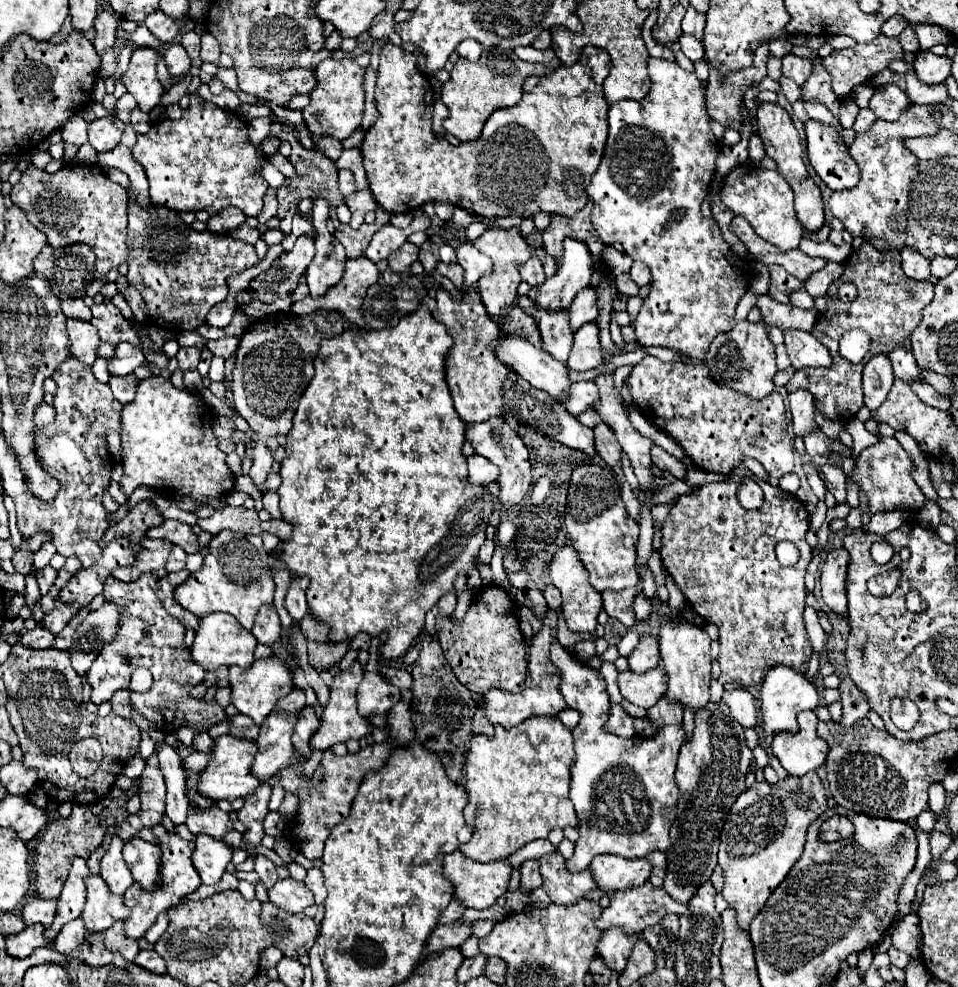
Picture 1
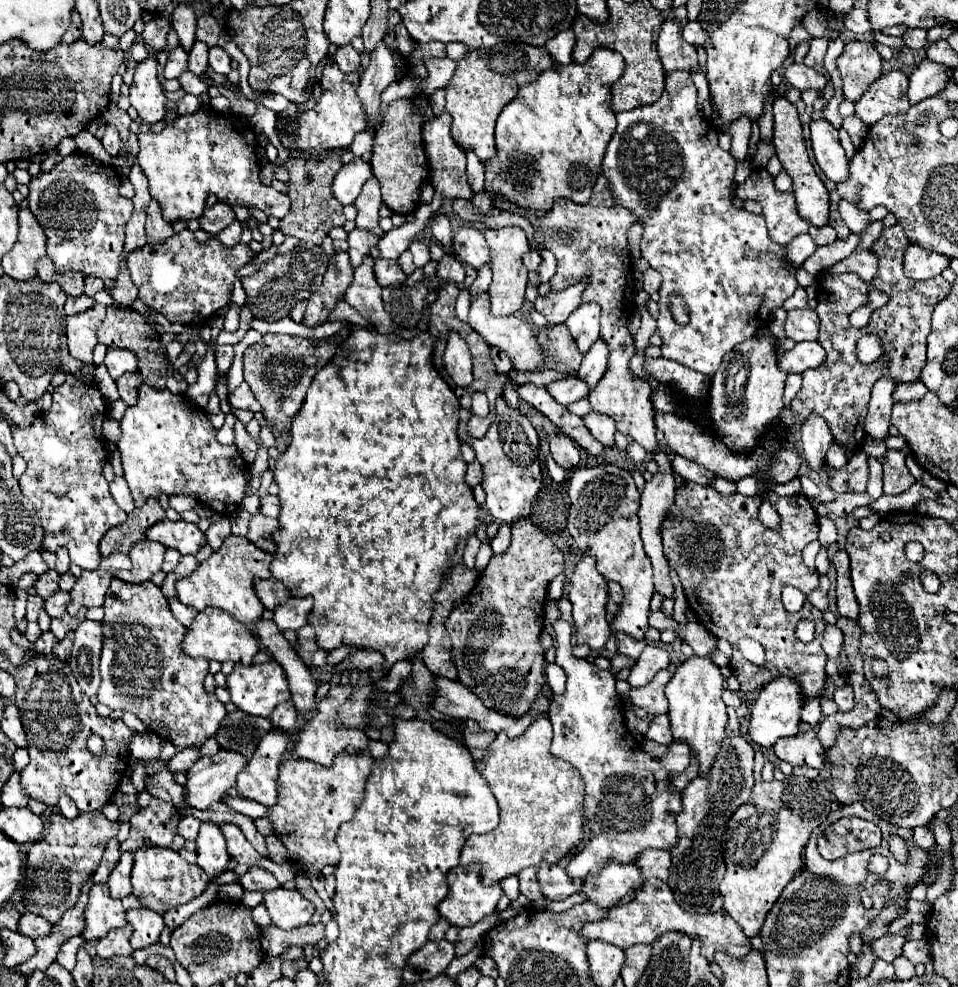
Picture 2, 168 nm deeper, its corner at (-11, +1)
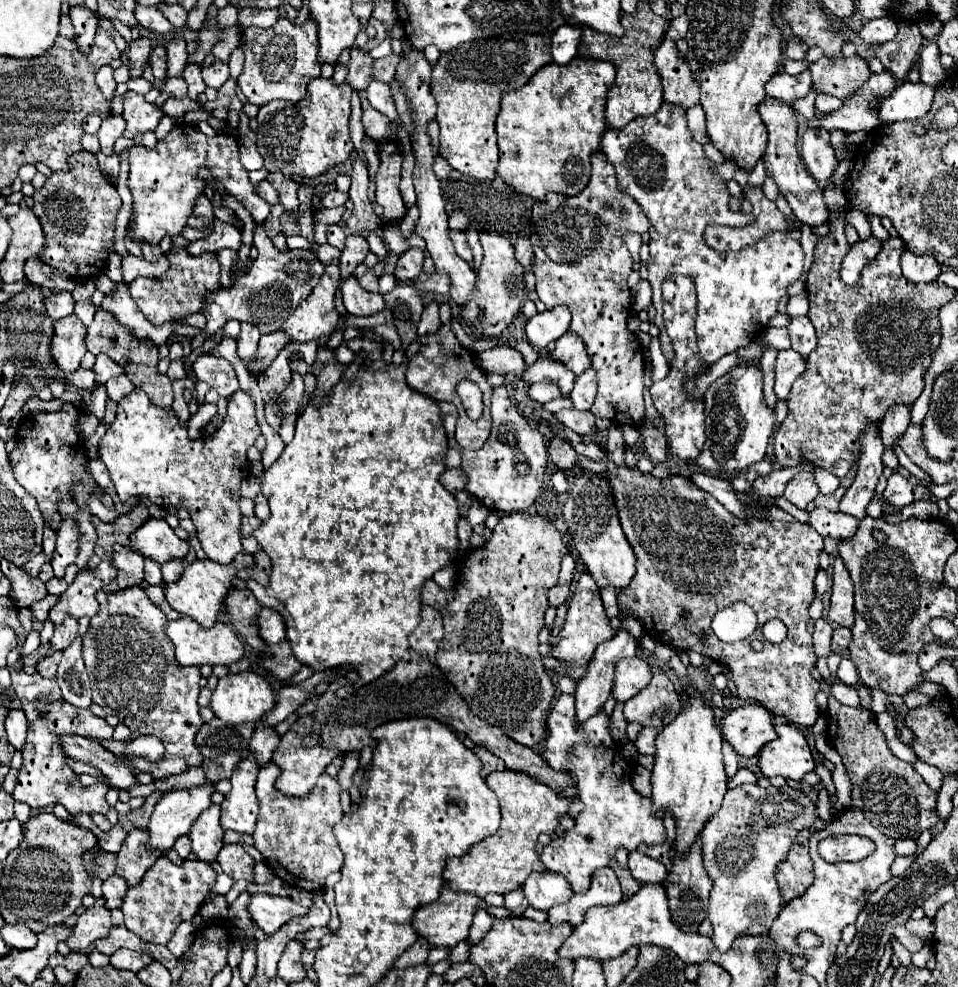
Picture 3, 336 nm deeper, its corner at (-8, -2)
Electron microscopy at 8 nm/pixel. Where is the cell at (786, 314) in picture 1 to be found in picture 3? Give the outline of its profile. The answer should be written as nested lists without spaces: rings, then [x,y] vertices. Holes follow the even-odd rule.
[[[791,317],[787,329],[791,335],[791,349],[805,359],[817,347],[817,335],[811,321],[807,317]]]

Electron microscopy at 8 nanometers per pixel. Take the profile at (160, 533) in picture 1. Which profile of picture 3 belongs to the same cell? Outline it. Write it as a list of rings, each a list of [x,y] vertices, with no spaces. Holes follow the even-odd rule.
[[[149,517],[131,533],[129,549],[139,551],[139,555],[145,555],[145,559],[155,563],[167,563],[171,559],[181,559],[189,551],[189,543],[179,539],[167,521]]]

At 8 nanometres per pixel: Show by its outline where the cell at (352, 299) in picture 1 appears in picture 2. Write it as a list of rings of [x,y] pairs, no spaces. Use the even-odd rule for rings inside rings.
[[[368,254],[364,258],[364,262],[354,270],[354,280],[348,286],[344,300],[352,308],[356,308],[360,312],[360,316],[364,316],[376,332],[390,334],[398,326],[392,324],[392,320],[388,318],[388,314],[382,306],[380,292],[382,292],[382,288],[374,276],[374,258]]]

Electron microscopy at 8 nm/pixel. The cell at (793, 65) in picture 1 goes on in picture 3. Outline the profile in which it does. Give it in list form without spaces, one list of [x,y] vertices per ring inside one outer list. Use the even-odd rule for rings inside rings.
[[[809,69],[801,71],[799,75],[789,75],[785,71],[779,71],[769,79],[769,83],[765,85],[765,91],[771,99],[791,105],[795,99],[801,99],[811,91]]]

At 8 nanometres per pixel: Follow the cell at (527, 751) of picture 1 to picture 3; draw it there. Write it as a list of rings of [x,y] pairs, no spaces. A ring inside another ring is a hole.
[[[495,771],[485,779],[487,787],[495,791],[501,805],[501,827],[495,835],[483,839],[473,849],[469,849],[463,857],[453,857],[447,861],[443,879],[451,891],[467,891],[477,897],[485,897],[487,893],[507,893],[525,883],[529,873],[545,871],[543,863],[537,859],[537,837],[541,833],[553,835],[559,825],[559,815],[567,813],[571,799],[557,795],[551,787],[543,783],[535,783],[529,775],[519,775],[515,771]]]

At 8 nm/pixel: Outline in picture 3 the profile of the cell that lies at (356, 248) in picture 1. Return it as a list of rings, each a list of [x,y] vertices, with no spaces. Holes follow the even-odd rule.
[[[349,235],[345,239],[345,249],[339,257],[339,269],[341,269],[341,279],[347,279],[349,275],[353,275],[355,267],[365,259],[365,255],[369,253],[369,245],[361,235]]]

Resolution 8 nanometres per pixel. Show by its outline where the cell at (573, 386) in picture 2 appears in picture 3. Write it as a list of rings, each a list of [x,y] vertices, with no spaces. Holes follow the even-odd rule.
[[[533,383],[529,387],[529,397],[543,405],[547,401],[553,401],[553,399],[561,397],[561,393],[559,393],[559,387],[553,385],[553,383]]]

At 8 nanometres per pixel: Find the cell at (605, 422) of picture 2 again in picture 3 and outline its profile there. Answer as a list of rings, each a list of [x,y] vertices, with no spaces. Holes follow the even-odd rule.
[[[561,409],[555,413],[555,419],[573,429],[579,435],[591,435],[595,431],[595,415],[591,411],[577,411],[577,409]]]

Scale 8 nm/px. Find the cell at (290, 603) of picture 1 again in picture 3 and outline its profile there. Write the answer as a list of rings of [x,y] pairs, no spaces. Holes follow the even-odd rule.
[[[261,607],[257,615],[257,627],[259,627],[261,639],[265,639],[267,643],[281,643],[285,639],[283,617],[269,607]]]

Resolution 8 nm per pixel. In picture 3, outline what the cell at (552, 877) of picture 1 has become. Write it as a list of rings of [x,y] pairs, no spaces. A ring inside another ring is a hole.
[[[551,871],[529,875],[523,885],[523,891],[529,901],[529,907],[539,911],[549,911],[553,905],[567,903],[567,899],[573,895],[563,875],[553,875]]]

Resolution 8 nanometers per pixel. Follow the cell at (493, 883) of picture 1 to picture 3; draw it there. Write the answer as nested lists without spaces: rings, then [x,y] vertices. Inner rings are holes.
[[[443,887],[437,901],[433,901],[425,907],[417,907],[417,911],[413,915],[413,929],[417,931],[419,937],[425,937],[425,941],[431,943],[431,947],[455,947],[459,941],[467,939],[473,915],[481,901],[483,899],[479,899],[477,895],[455,893],[449,887]]]

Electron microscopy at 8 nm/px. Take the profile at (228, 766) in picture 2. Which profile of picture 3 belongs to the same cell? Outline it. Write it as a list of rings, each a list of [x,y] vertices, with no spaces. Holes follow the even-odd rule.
[[[205,783],[203,787],[191,787],[191,789],[183,789],[183,791],[165,793],[149,819],[149,827],[147,827],[149,829],[149,843],[147,843],[149,851],[159,851],[161,855],[171,851],[177,837],[187,835],[191,825],[195,823],[195,819],[201,815],[201,811],[205,811],[211,805],[213,791],[215,791],[213,783]]]

